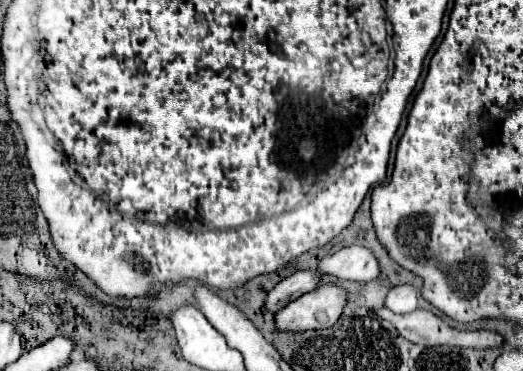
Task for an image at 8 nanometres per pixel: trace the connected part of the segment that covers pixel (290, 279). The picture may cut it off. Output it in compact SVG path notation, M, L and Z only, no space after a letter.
M301 270L295 272L291 276L287 276L285 280L281 280L265 298L265 310L275 314L281 308L285 308L289 302L297 300L299 296L315 290L317 284L317 276L319 272L311 272L311 270Z

